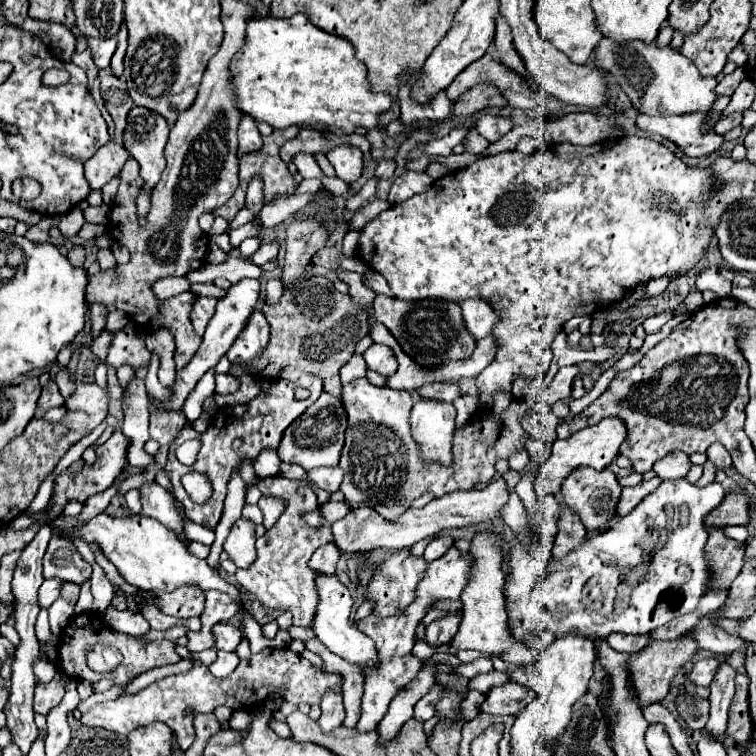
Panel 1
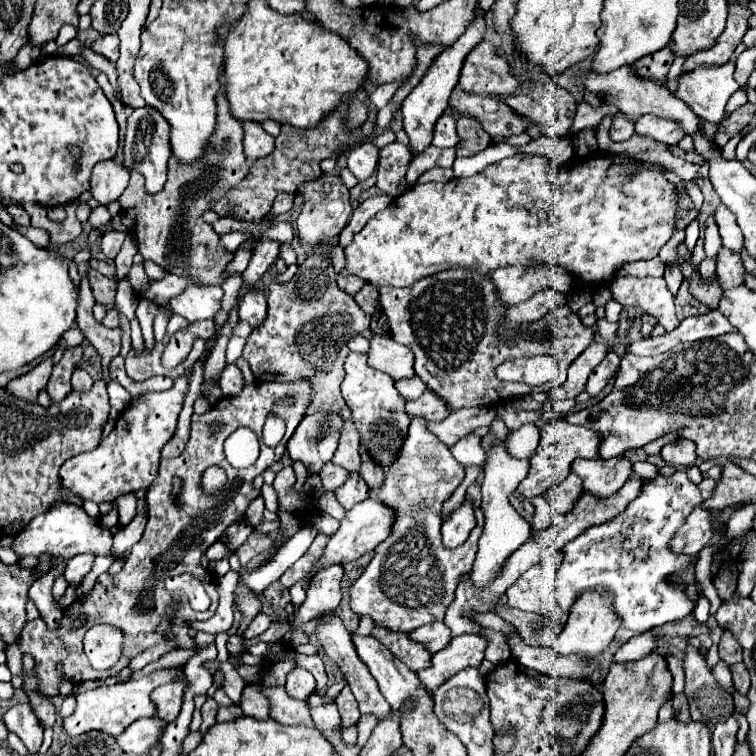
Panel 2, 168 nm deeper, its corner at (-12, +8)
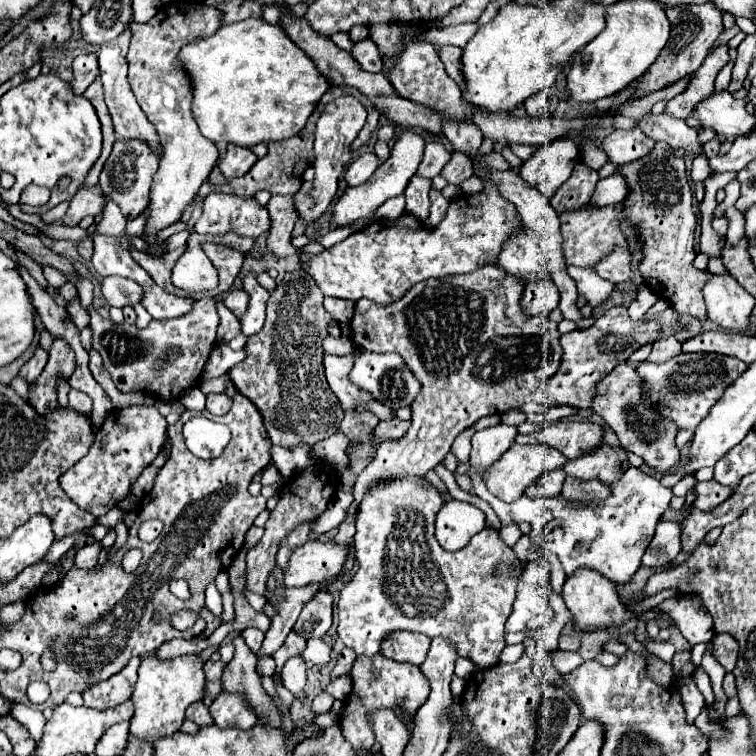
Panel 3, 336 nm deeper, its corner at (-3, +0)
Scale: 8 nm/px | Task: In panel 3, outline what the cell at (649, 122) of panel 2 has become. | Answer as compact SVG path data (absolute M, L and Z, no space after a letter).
M639 128L635 130L613 130L607 138L603 138L601 148L607 154L607 162L627 164L637 158L643 158L647 150L653 148L653 140L647 138Z

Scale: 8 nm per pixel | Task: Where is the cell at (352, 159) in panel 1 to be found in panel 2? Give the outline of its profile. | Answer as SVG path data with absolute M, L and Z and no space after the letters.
M370 140L354 146L352 152L348 154L348 168L358 180L368 180L376 168L376 162L378 162L378 148Z

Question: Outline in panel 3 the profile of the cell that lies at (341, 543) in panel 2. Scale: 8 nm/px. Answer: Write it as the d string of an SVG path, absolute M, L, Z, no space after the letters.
M309 540L293 550L283 572L287 586L311 584L311 580L329 580L339 574L343 566L343 556L347 556L347 544L335 544L333 540L321 544L319 540Z

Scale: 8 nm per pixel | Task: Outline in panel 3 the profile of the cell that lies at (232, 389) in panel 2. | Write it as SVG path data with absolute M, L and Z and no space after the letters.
M209 394L205 408L207 408L211 414L215 414L215 416L227 414L229 408L231 408L231 398L227 398L225 394Z

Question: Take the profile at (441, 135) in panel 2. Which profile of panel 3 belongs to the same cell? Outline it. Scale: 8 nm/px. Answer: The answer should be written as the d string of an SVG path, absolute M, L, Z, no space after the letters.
M429 140L425 144L425 152L423 152L423 160L417 168L417 176L419 178L435 178L441 174L443 166L451 160L451 152L439 144L439 140Z

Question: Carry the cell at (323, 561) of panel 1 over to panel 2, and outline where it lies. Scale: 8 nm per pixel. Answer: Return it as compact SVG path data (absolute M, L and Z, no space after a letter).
M332 564L318 570L310 582L306 602L304 606L298 608L294 620L310 622L314 616L320 616L320 612L334 612L342 600L342 594L340 594L342 576L344 576L342 564Z

